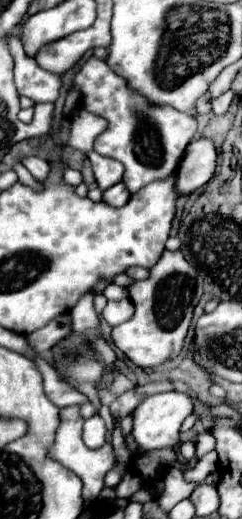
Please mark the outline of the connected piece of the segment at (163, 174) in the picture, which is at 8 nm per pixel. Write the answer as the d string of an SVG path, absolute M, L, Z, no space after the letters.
M95 56L87 58L79 72L75 72L69 90L79 94L83 104L79 108L107 120L107 130L95 140L95 152L115 158L125 166L123 182L131 194L151 182L167 180L175 172L185 146L197 132L197 120L193 116L177 112L173 106L149 102L143 94L135 92L105 60Z

